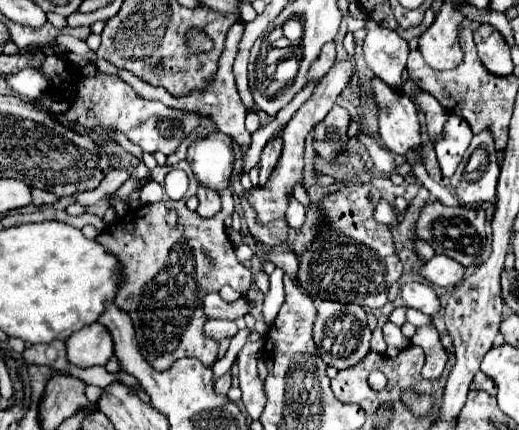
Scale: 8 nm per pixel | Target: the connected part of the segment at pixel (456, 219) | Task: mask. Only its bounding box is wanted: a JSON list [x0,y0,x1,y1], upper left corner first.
[416,201,486,267]

